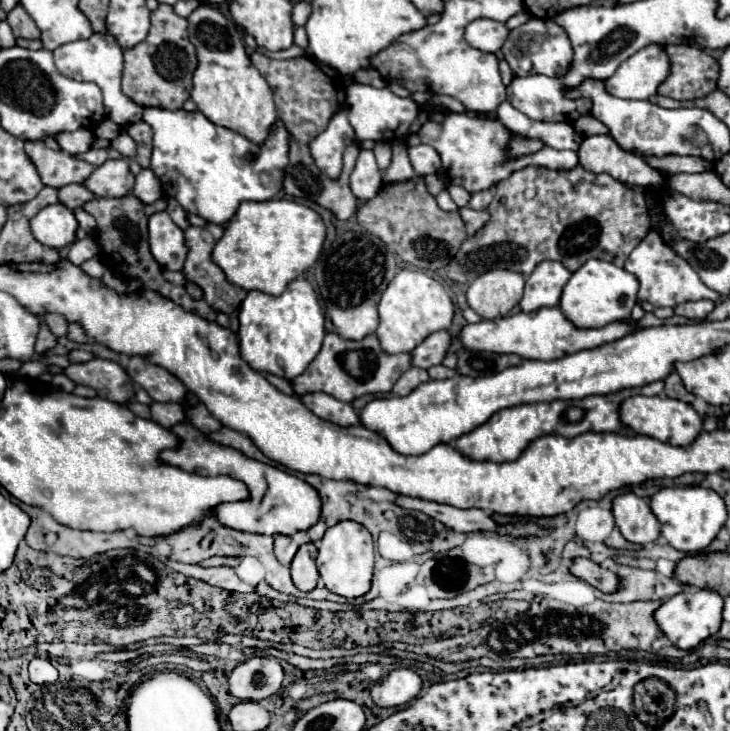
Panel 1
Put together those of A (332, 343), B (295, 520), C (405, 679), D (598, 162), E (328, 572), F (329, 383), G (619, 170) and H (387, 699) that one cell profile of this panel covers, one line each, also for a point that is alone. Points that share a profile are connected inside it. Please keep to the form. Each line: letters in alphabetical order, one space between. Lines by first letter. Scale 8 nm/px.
A F
B
C H
D G
E

